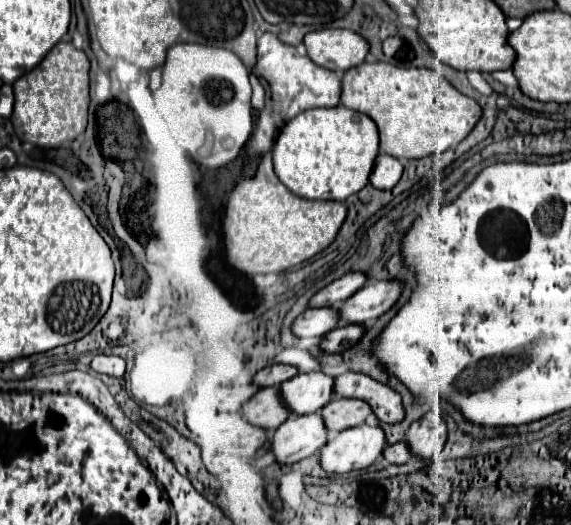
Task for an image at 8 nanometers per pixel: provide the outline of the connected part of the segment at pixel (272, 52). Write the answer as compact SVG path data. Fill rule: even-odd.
M263 33L259 37L257 53L259 55L257 55L257 65L253 69L253 75L257 75L261 85L265 87L267 103L259 115L259 123L257 123L255 133L245 151L255 153L255 155L265 155L273 147L281 127L289 119L293 119L295 115L299 115L307 109L313 109L313 107L339 105L341 77L335 71L327 71L325 67L315 65L307 55L299 55L295 47L281 43L277 39L277 35L273 35L273 33Z

